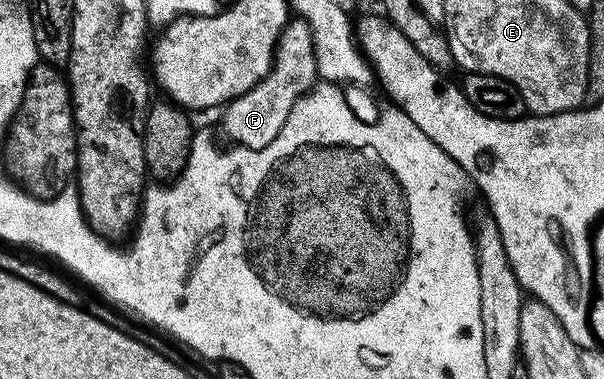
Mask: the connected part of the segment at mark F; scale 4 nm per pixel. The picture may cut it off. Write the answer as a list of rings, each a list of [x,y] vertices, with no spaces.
[[[289,20],[276,42],[276,52],[272,58],[272,68],[258,84],[241,97],[236,97],[223,106],[224,133],[241,149],[261,149],[266,147],[282,131],[290,111],[301,96],[317,84],[318,66],[316,52],[312,46],[312,32],[306,22]]]

